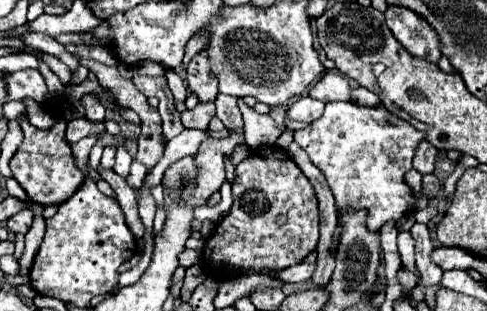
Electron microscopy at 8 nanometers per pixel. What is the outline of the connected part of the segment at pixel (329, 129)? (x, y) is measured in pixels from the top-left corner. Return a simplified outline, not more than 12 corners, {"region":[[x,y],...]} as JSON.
{"region":[[329,102],[293,140],[337,208],[379,230],[413,210],[423,134],[385,108]]}

